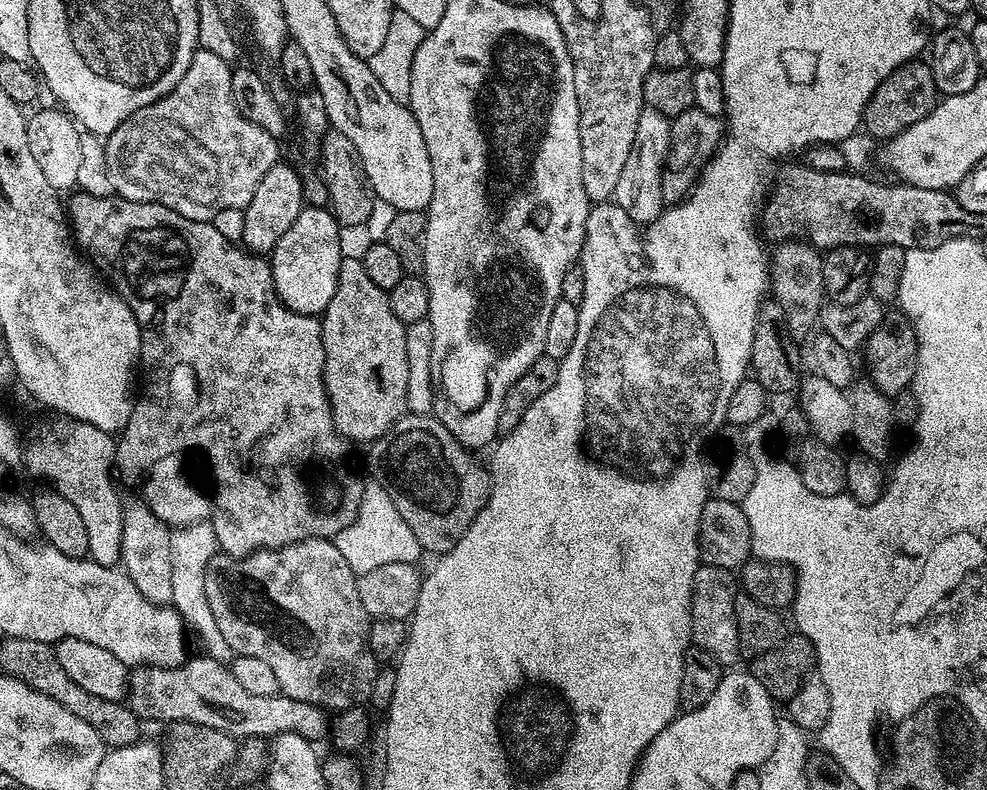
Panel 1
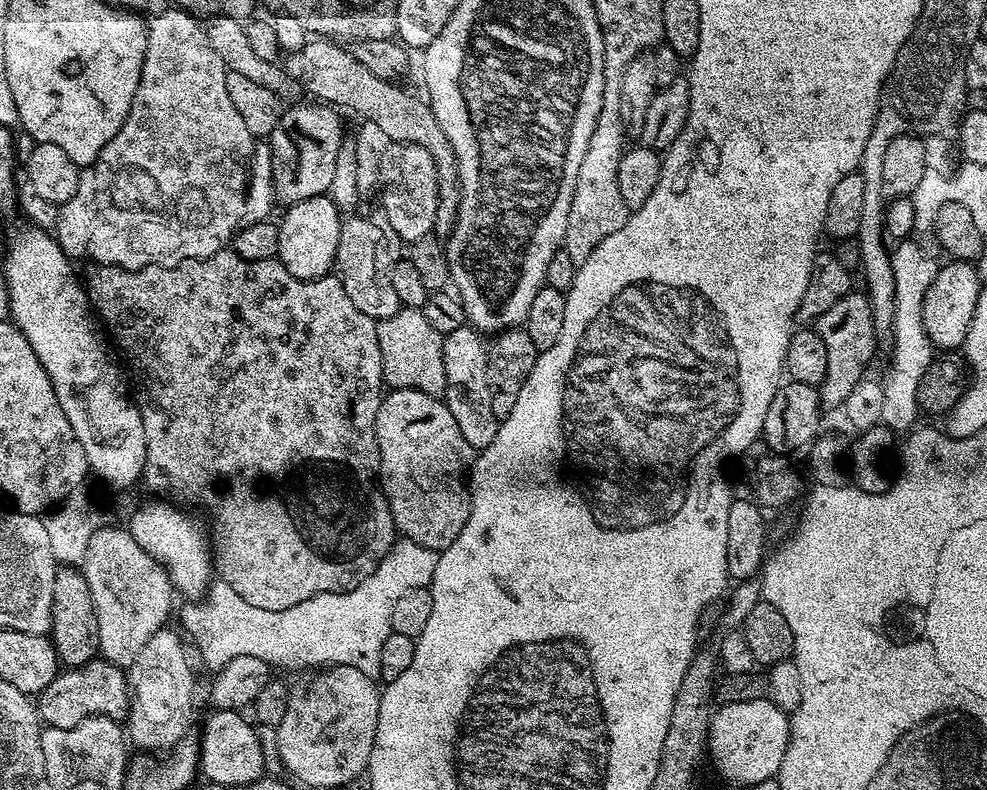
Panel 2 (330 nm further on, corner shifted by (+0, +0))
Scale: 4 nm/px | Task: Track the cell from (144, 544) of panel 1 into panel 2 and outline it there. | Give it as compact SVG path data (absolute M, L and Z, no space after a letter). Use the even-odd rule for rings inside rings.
M168 631L154 633L130 668L132 706L126 717L126 736L133 745L156 752L171 750L185 739L184 731L192 716L192 695L196 692L196 676L180 641L181 633Z

